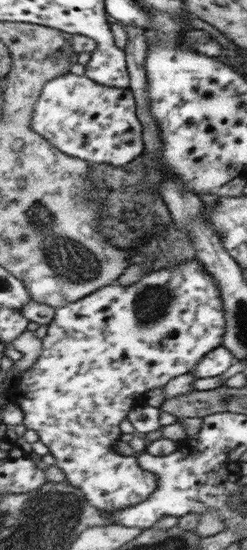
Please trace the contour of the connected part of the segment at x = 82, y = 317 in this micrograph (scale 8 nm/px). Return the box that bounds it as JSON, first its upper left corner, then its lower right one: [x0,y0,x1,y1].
[18,259,225,513]

